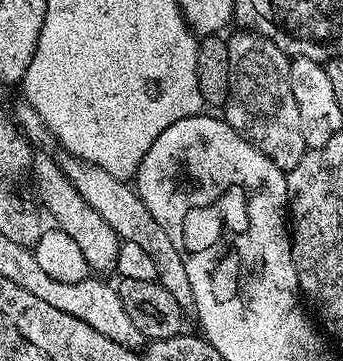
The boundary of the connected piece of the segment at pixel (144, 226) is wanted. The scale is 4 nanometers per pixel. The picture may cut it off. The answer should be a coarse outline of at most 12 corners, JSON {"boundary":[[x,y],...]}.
{"boundary":[[65,152],[56,160],[121,241],[150,255],[159,283],[194,306],[174,242],[129,183]]}

